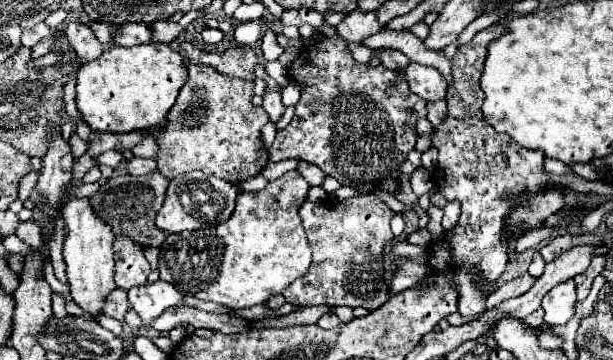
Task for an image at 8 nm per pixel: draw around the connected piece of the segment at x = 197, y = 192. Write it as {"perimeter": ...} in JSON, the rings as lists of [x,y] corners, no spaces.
{"perimeter":[[[187,171],[185,175],[177,175],[171,179],[165,203],[161,211],[157,213],[155,225],[165,233],[181,233],[181,231],[197,231],[207,227],[217,227],[225,223],[233,209],[235,209],[235,197],[239,189],[231,183],[225,183],[223,179],[205,177],[201,171]]]}

